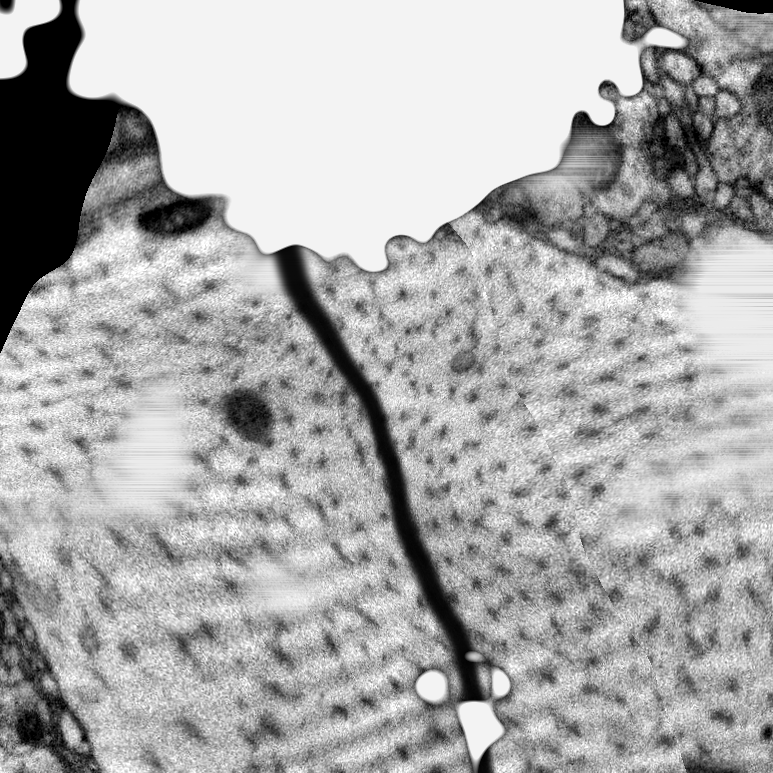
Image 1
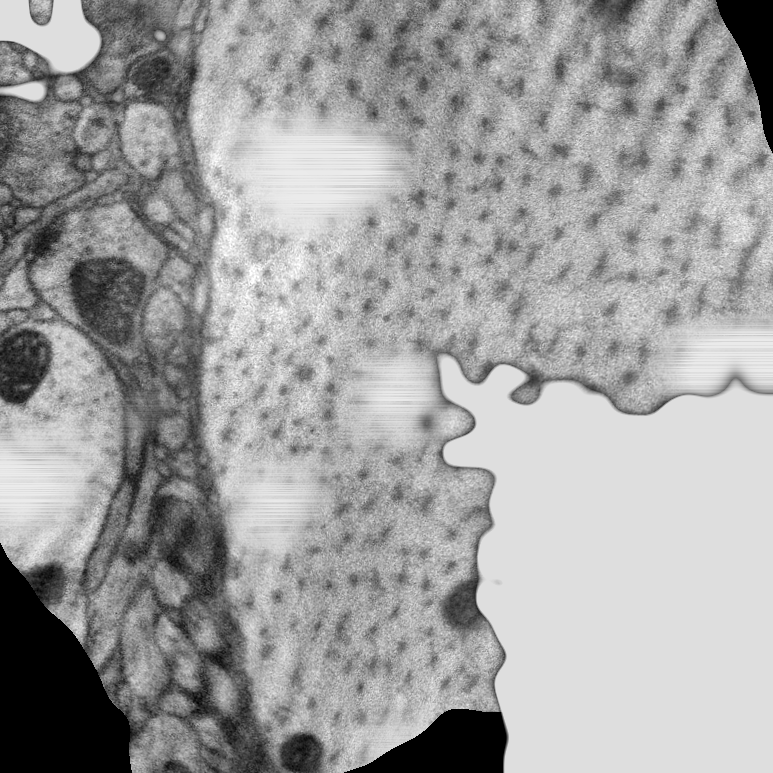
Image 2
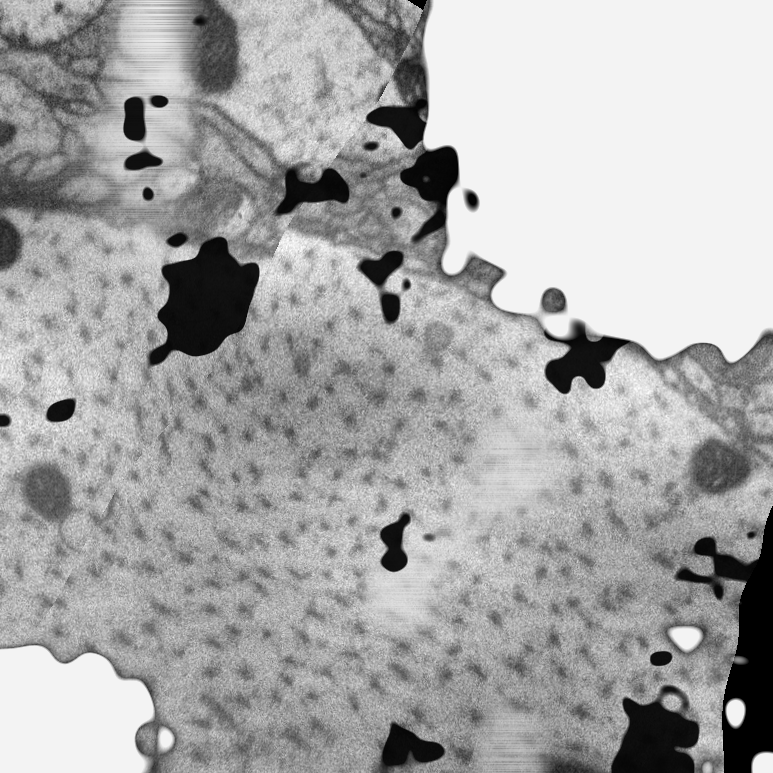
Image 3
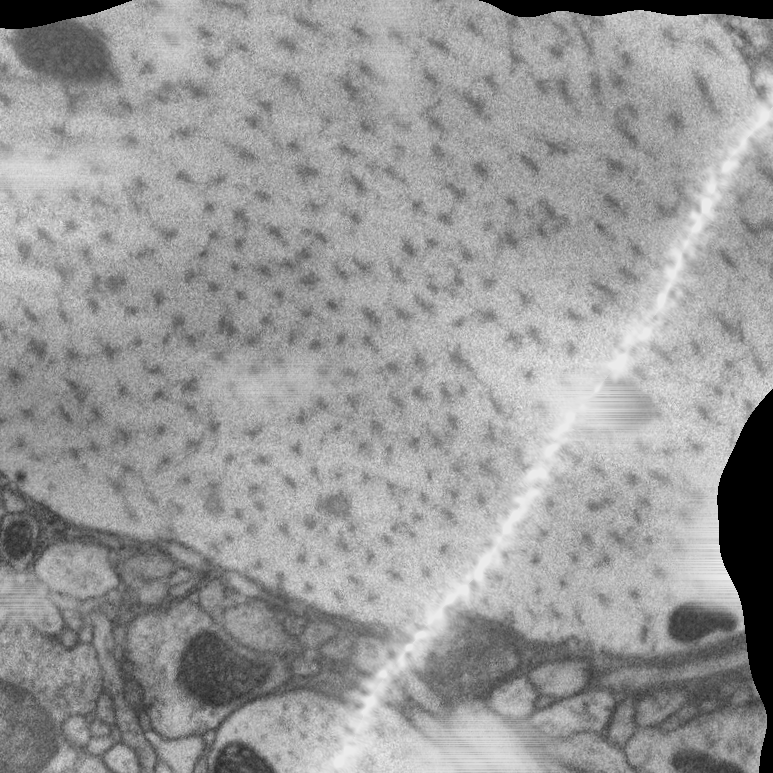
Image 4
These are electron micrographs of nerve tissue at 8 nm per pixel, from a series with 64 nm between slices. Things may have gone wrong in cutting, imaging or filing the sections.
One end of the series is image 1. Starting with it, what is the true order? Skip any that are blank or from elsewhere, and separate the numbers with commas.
1, 4, 2, 3

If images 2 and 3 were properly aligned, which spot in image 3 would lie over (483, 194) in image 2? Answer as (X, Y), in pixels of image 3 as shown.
(433, 594)

